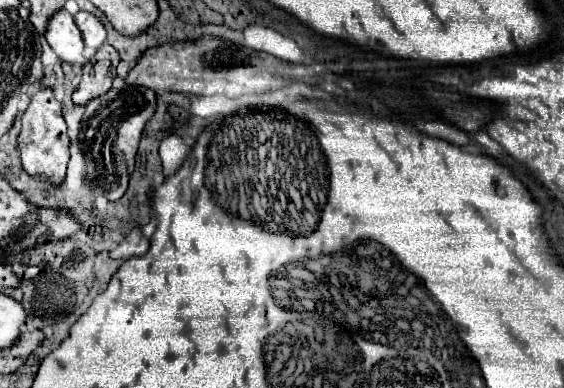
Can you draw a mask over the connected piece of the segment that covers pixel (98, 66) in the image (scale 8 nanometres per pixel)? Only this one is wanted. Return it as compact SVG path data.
M103 44L97 50L97 54L83 66L81 82L71 96L73 104L75 106L87 106L91 100L105 94L111 88L117 64L119 64L117 50L109 44Z

